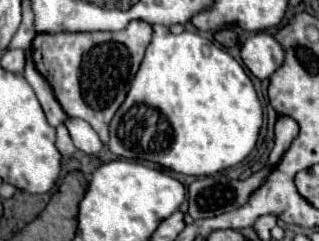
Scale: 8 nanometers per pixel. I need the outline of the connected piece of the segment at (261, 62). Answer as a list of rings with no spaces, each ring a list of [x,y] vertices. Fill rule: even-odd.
[[[257,33],[241,47],[241,59],[257,79],[269,79],[283,65],[283,57],[283,47],[269,33]]]

